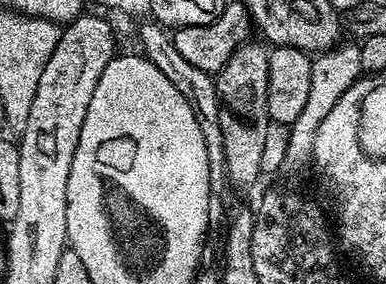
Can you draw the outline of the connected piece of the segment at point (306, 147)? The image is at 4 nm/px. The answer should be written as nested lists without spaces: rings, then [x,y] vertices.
[[[337,46],[332,50],[324,51],[319,54],[313,61],[311,70],[310,95],[307,96],[306,105],[299,112],[299,117],[295,120],[289,129],[287,153],[282,162],[281,170],[286,172],[297,172],[303,166],[309,166],[313,157],[315,135],[319,130],[319,124],[323,122],[327,113],[331,112],[331,108],[339,100],[339,96],[343,94],[347,88],[353,84],[362,75],[362,64],[360,63],[360,47],[353,46]]]

